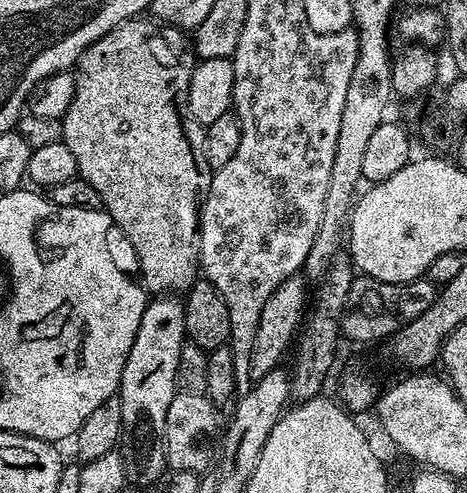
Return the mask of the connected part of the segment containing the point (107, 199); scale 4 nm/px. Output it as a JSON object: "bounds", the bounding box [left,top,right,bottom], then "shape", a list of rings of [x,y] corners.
{"bounds":[61,18,211,294],"shape":[[[134,18],[128,20],[126,24],[120,24],[118,28],[99,38],[83,55],[77,59],[75,65],[75,94],[73,95],[73,105],[65,111],[61,117],[62,136],[61,139],[75,154],[77,163],[77,176],[85,180],[95,190],[101,199],[101,208],[108,212],[114,225],[125,231],[125,236],[129,239],[129,244],[133,247],[133,252],[137,255],[137,264],[141,267],[140,279],[143,287],[149,294],[185,294],[197,283],[199,279],[199,269],[201,266],[201,234],[199,231],[199,201],[204,193],[209,190],[211,179],[211,169],[205,161],[205,128],[195,118],[189,116],[189,108],[185,105],[187,90],[189,89],[188,77],[177,78],[175,70],[175,56],[172,48],[163,37],[157,33],[158,25],[149,18]]]}

